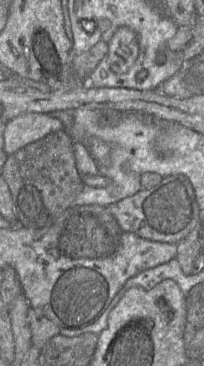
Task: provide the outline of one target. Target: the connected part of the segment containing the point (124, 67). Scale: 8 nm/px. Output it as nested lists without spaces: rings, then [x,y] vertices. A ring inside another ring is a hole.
[[[119,27],[108,42],[110,69],[117,74],[127,72],[139,55],[137,34],[130,28]]]

